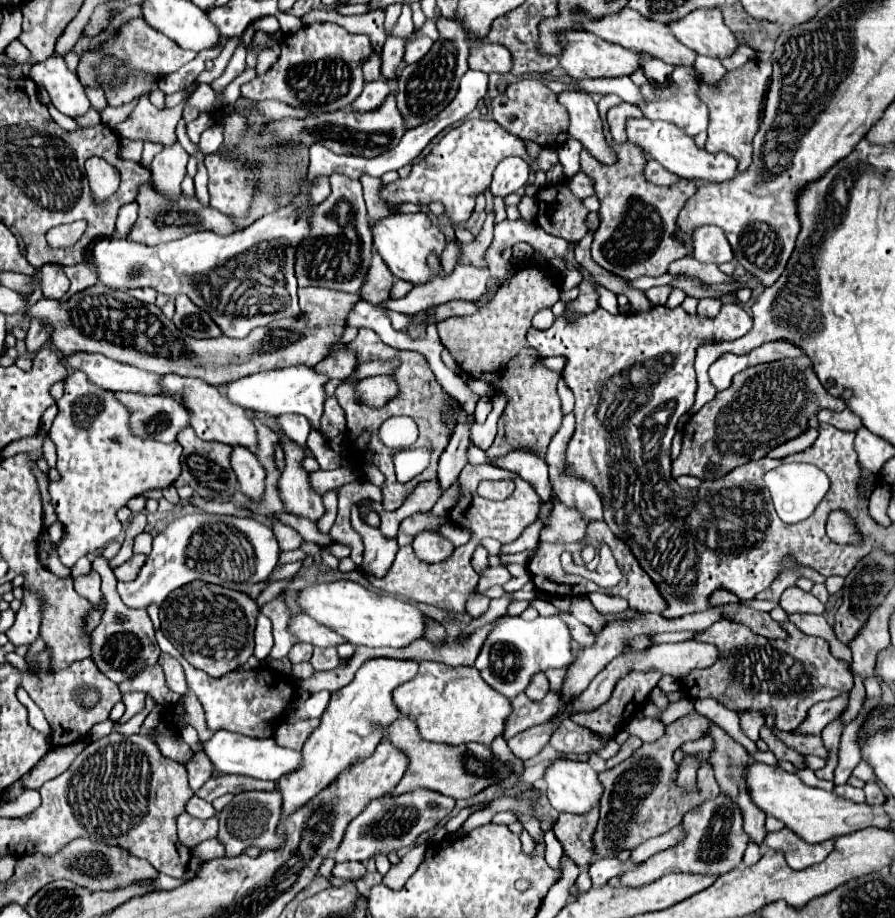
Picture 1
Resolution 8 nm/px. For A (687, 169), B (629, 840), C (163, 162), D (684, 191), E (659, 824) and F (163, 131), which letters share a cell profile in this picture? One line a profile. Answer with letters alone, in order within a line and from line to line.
A
B E
C
D
F

